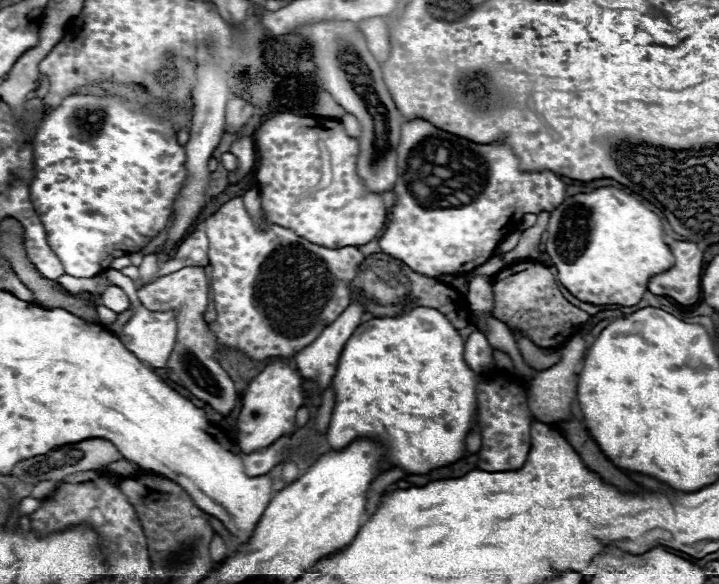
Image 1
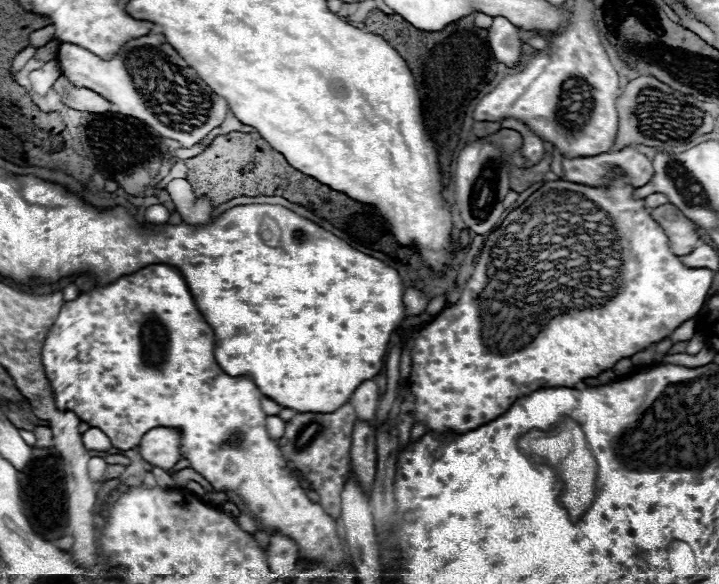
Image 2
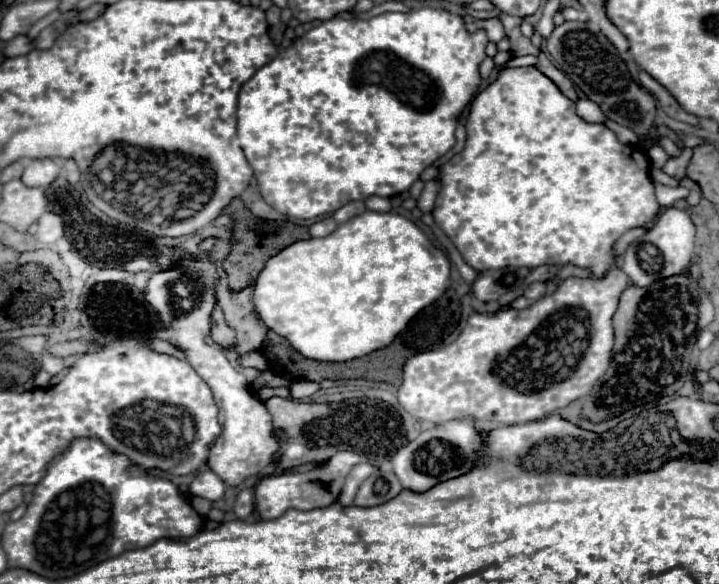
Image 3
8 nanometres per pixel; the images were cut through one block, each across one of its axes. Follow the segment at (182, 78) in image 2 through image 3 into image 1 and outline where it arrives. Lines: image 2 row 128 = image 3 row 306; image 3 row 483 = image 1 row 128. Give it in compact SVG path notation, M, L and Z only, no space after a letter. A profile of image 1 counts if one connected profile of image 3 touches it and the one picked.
M234 96L226 106L226 132L236 134L242 130L242 126L254 116L254 106L246 100Z

